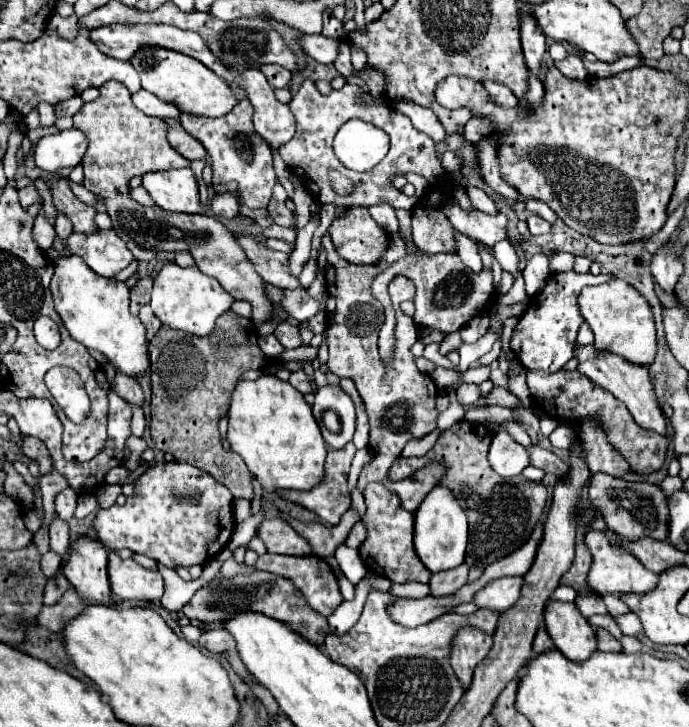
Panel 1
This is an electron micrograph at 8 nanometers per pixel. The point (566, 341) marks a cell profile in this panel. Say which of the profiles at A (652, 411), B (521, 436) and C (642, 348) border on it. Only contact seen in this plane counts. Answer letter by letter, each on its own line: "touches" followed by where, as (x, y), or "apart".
A: touches (573, 349)
B: apart
C: touches (581, 292)

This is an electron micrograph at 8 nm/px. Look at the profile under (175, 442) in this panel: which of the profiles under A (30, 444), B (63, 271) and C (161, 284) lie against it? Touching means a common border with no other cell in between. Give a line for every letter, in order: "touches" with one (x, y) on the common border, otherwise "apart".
A: apart
B: touches (148, 354)
C: touches (192, 333)

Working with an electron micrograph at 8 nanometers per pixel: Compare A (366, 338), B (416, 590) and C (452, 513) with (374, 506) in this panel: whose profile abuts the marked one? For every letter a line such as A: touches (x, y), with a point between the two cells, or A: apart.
A: touches (392, 492)
B: touches (408, 581)
C: touches (415, 548)

